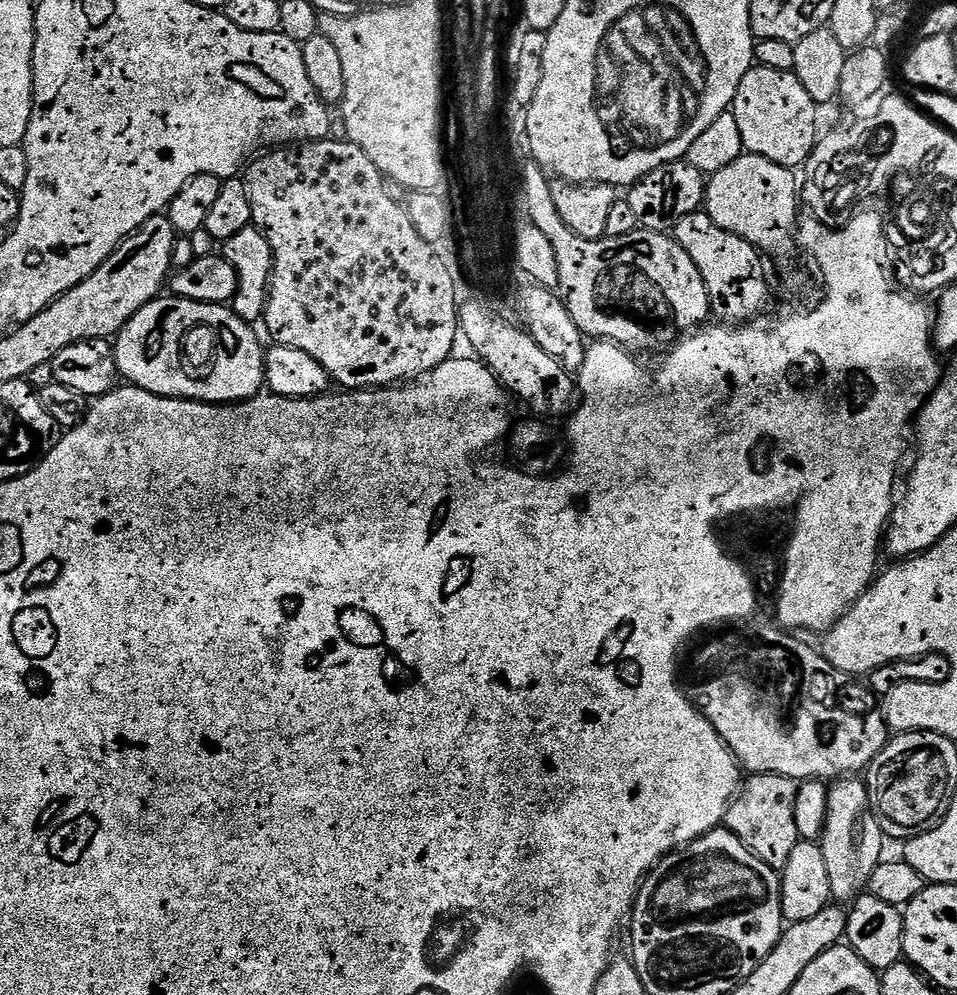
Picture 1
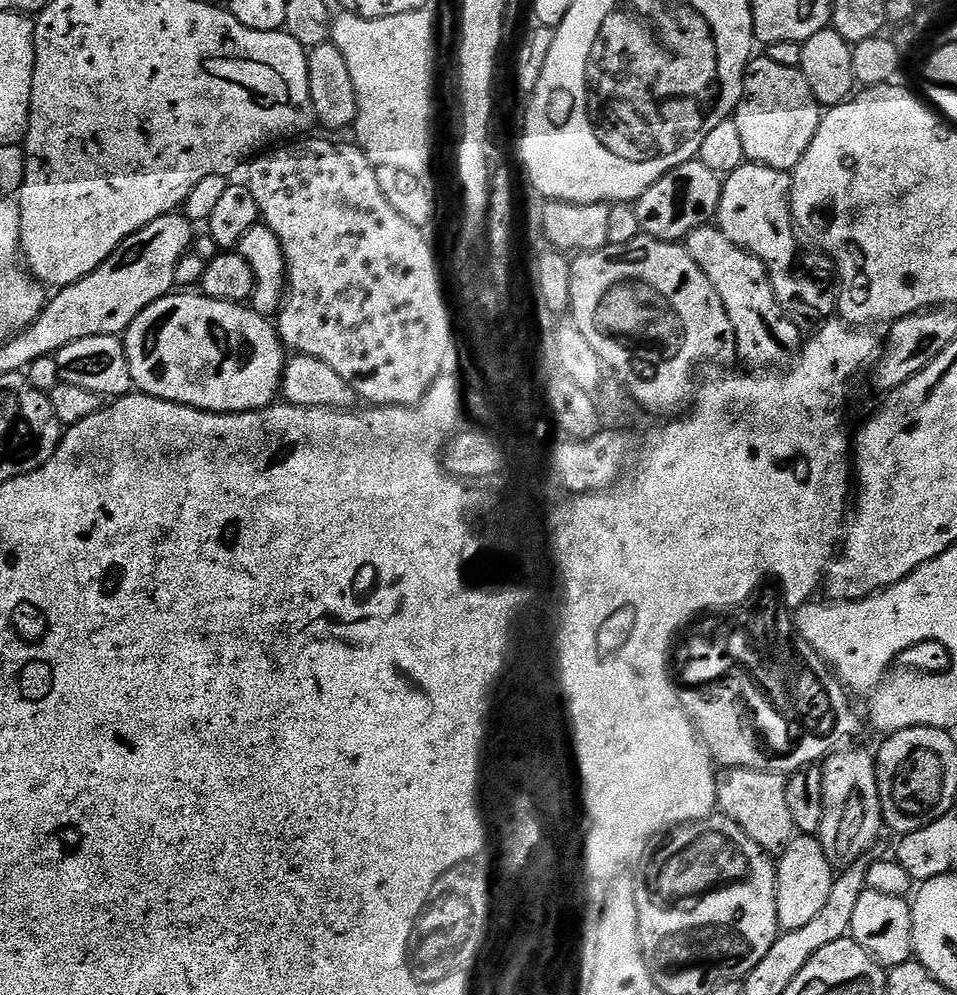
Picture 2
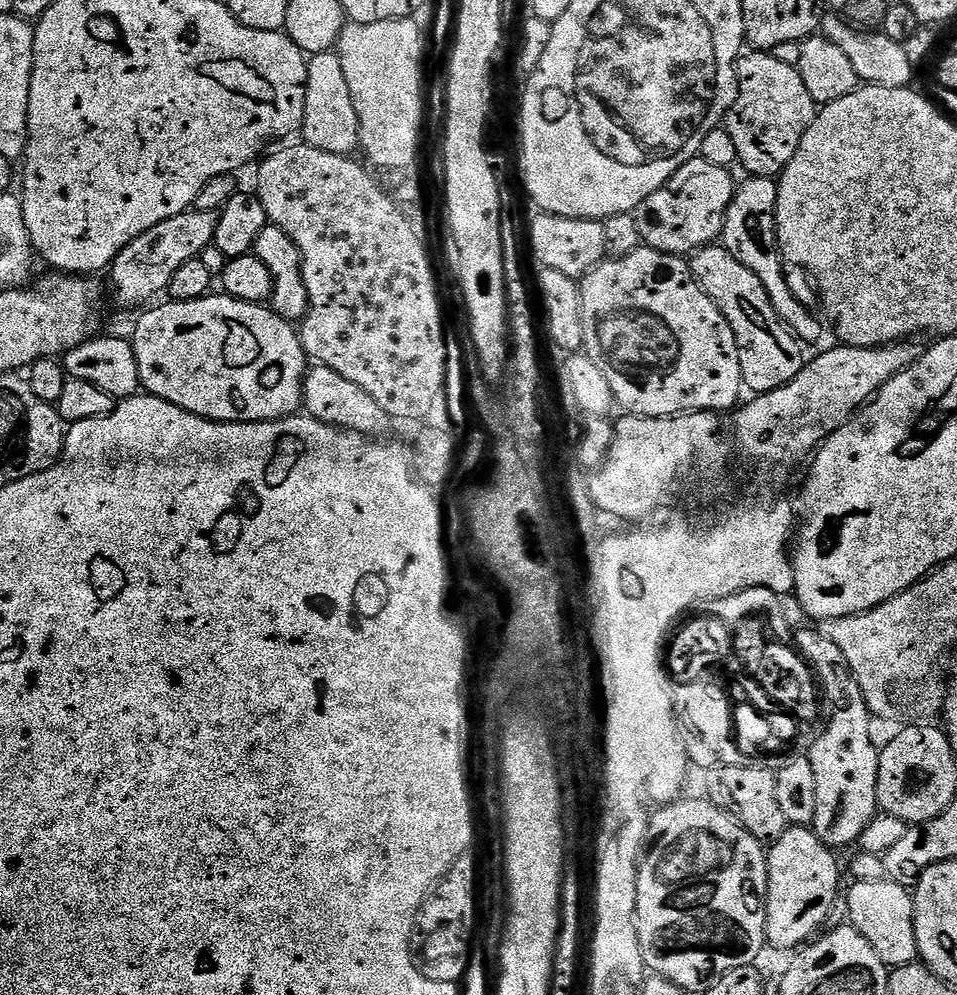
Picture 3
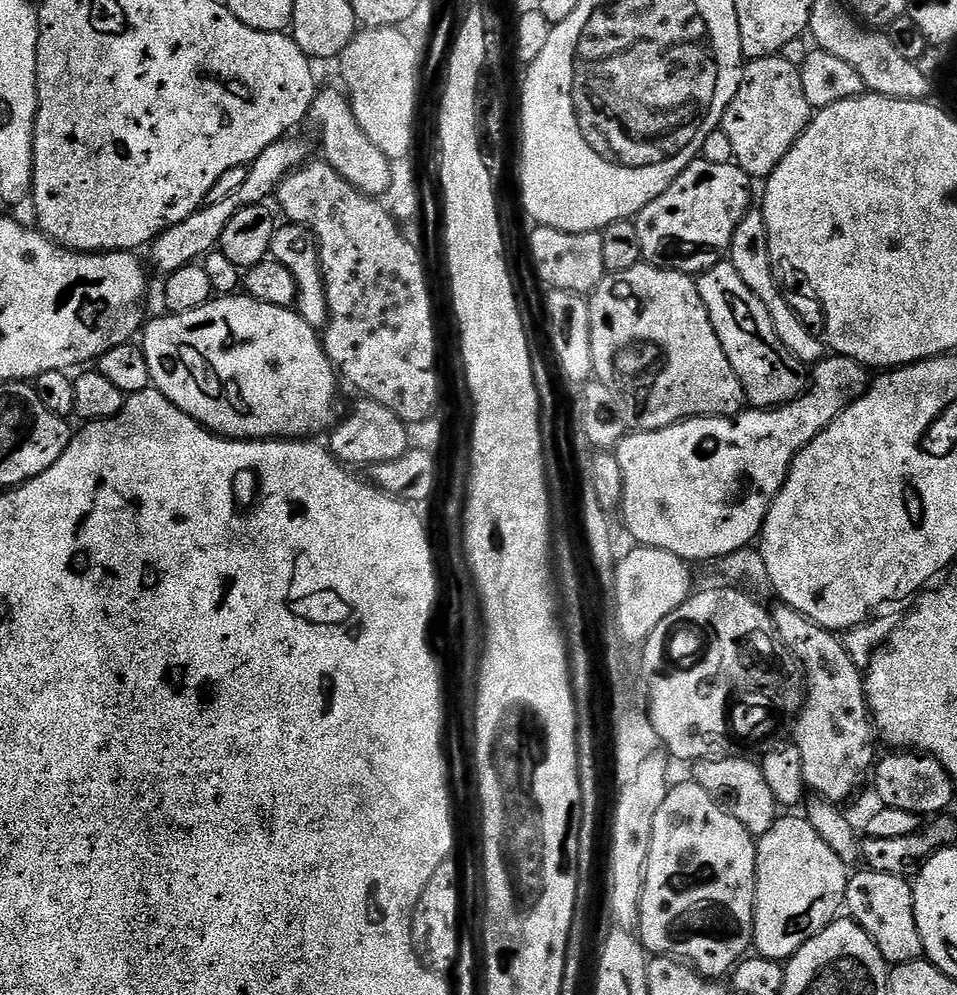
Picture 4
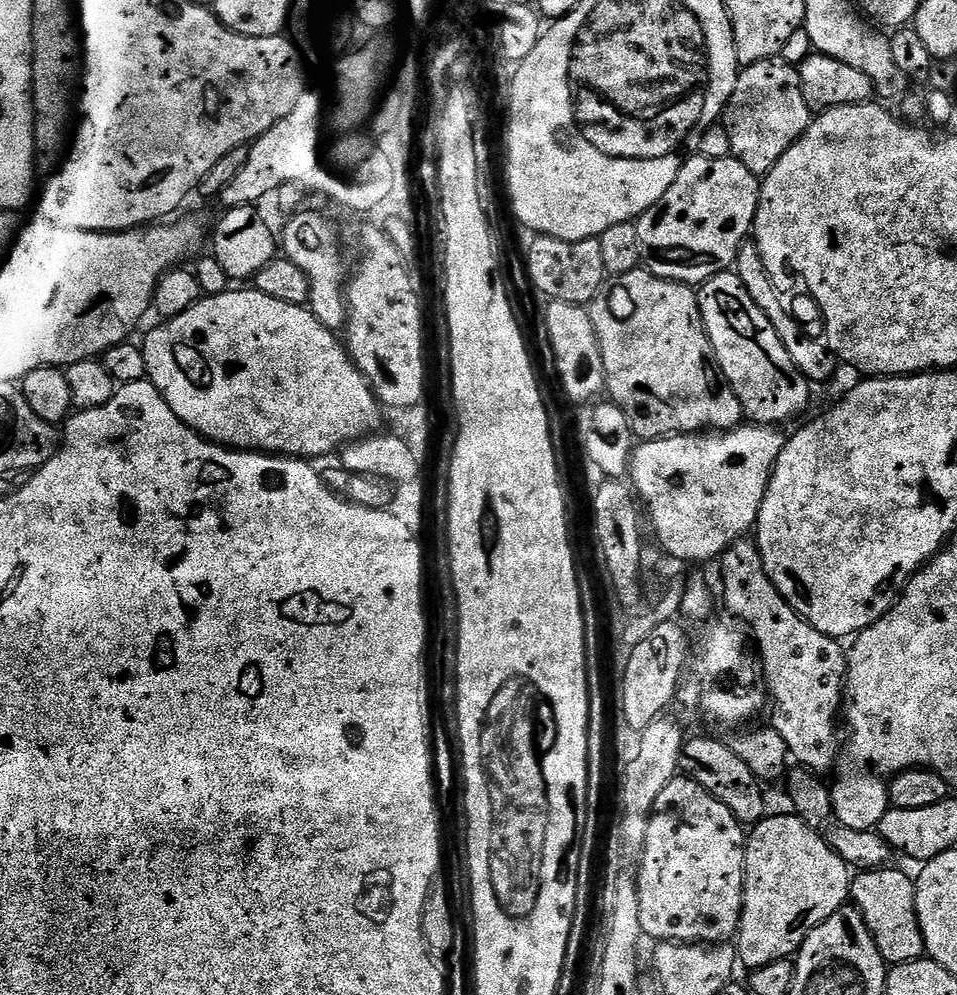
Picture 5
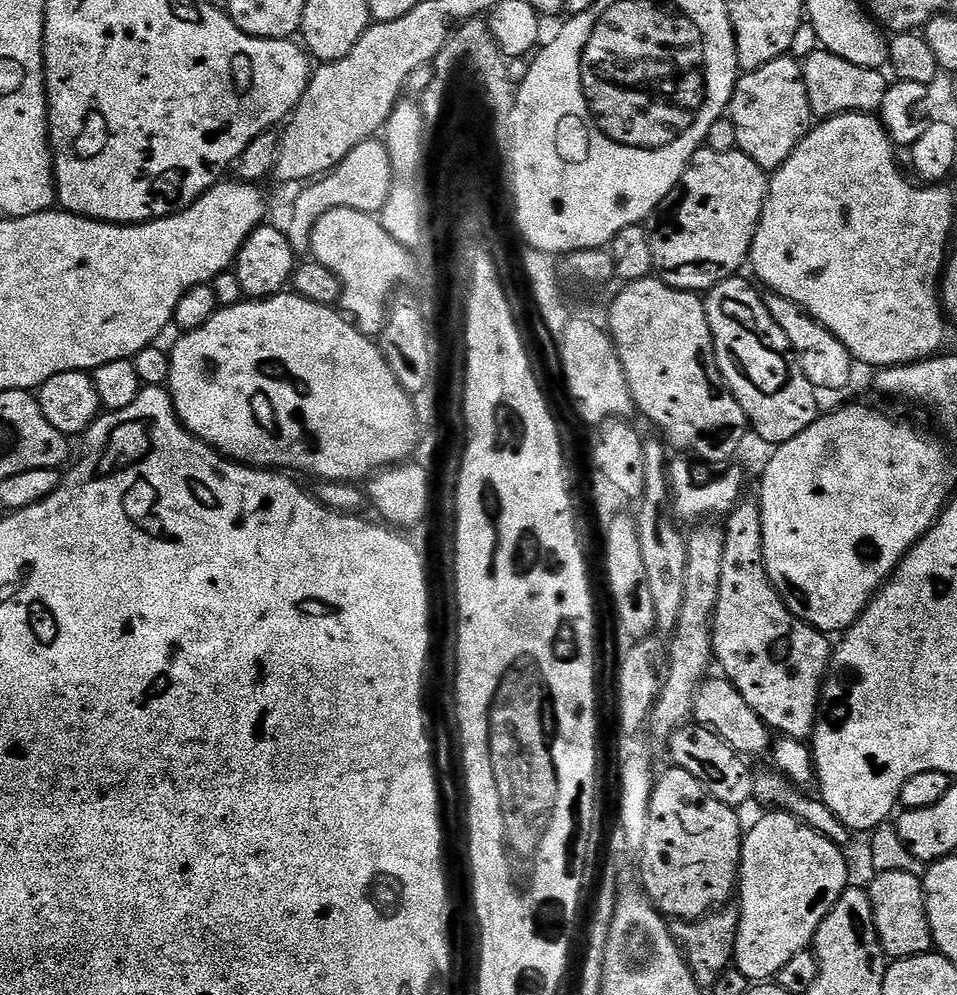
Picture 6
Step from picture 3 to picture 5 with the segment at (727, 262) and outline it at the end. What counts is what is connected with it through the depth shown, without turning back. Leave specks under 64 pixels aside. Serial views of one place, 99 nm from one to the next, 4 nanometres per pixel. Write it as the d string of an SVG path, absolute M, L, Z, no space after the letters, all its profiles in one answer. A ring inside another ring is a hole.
M732 270L720 272L702 285L698 295L700 313L704 319L704 333L710 338L712 354L716 357L716 367L734 390L738 402L742 402L745 417L757 426L784 426L780 424L794 419L808 404L810 381L801 374L798 366L794 366L794 358L790 358L790 350L782 346L782 338L778 338L770 318L766 318L766 314L758 310L758 302L754 302L754 298L746 294L742 278L738 278Z

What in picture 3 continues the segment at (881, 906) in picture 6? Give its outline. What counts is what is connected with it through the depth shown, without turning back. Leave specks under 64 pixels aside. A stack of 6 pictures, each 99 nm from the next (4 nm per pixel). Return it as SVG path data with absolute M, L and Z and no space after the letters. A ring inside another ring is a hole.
M887 878L878 882L857 880L851 886L853 888L848 892L848 916L852 919L849 920L851 927L856 928L858 934L862 934L862 938L870 942L870 946L874 946L874 954L878 954L878 958L882 958L882 962L890 970L917 963L920 951L916 937L916 901L913 893L905 885L895 884Z

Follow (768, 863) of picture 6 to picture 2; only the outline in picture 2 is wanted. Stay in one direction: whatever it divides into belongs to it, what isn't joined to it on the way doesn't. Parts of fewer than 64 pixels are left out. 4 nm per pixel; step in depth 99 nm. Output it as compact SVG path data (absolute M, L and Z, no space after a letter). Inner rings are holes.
M812 834L793 838L779 853L776 864L776 905L781 929L784 932L796 931L814 921L826 905L833 881L834 869L819 839Z

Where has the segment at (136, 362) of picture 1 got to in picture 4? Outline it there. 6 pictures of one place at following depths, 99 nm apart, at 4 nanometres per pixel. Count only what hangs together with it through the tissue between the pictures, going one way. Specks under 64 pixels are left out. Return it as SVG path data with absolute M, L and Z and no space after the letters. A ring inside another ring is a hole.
M243 294L220 296L213 298L208 303L198 306L194 310L163 314L157 320L149 319L142 328L142 347L146 354L146 366L150 366L151 387L160 392L178 410L182 410L190 418L198 421L209 432L218 436L226 436L230 440L298 440L301 438L319 437L319 432L333 427L336 416L336 380L338 373L330 358L324 353L323 339L318 335L317 329L311 328L300 313L292 308L279 308L251 300Z

